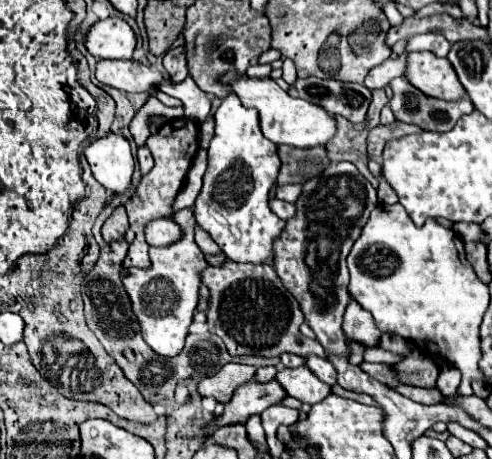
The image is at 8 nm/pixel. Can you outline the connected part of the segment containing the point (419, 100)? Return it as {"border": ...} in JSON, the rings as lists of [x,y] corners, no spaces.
{"border":[[[395,78],[391,82],[393,98],[389,102],[397,120],[415,124],[423,130],[431,132],[447,132],[455,122],[473,112],[473,104],[469,98],[459,100],[435,100],[427,98],[425,94],[417,94],[417,90],[405,82],[405,78]]]}

